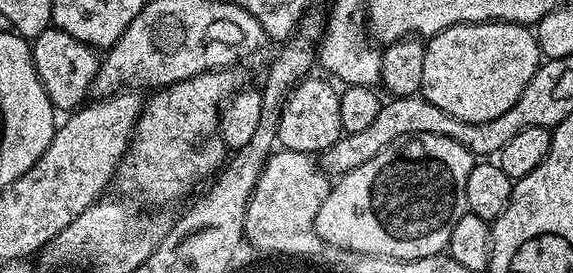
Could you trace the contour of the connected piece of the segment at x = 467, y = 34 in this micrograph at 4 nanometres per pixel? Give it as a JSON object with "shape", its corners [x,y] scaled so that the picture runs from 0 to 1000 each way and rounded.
{"shape":[[[885,77],[791,92],[749,139],[742,172],[735,355],[817,451],[852,451],[852,436],[880,421],[908,363],[942,234],[934,110]]]}

